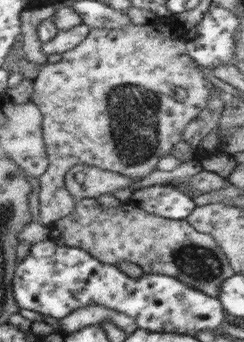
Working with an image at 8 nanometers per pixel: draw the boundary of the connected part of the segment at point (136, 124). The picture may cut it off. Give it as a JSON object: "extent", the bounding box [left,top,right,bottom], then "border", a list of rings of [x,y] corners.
{"extent":[30,25,210,225],"border":[[[131,25],[120,30],[96,30],[80,46],[62,55],[61,60],[56,63],[46,63],[38,72],[33,85],[33,93],[30,101],[34,102],[43,113],[43,136],[48,149],[50,167],[40,177],[40,214],[38,222],[44,225],[53,225],[58,220],[69,216],[77,206],[75,197],[67,190],[65,184],[66,173],[70,171],[70,166],[78,164],[88,164],[89,166],[101,166],[105,170],[120,172],[122,175],[132,176],[133,178],[148,177],[154,169],[157,169],[159,161],[170,155],[170,151],[176,143],[184,141],[183,133],[185,129],[196,120],[199,115],[208,107],[208,91],[210,83],[208,77],[197,67],[198,63],[187,51],[183,37],[178,37],[176,33],[162,35],[156,31],[152,25]]]}

